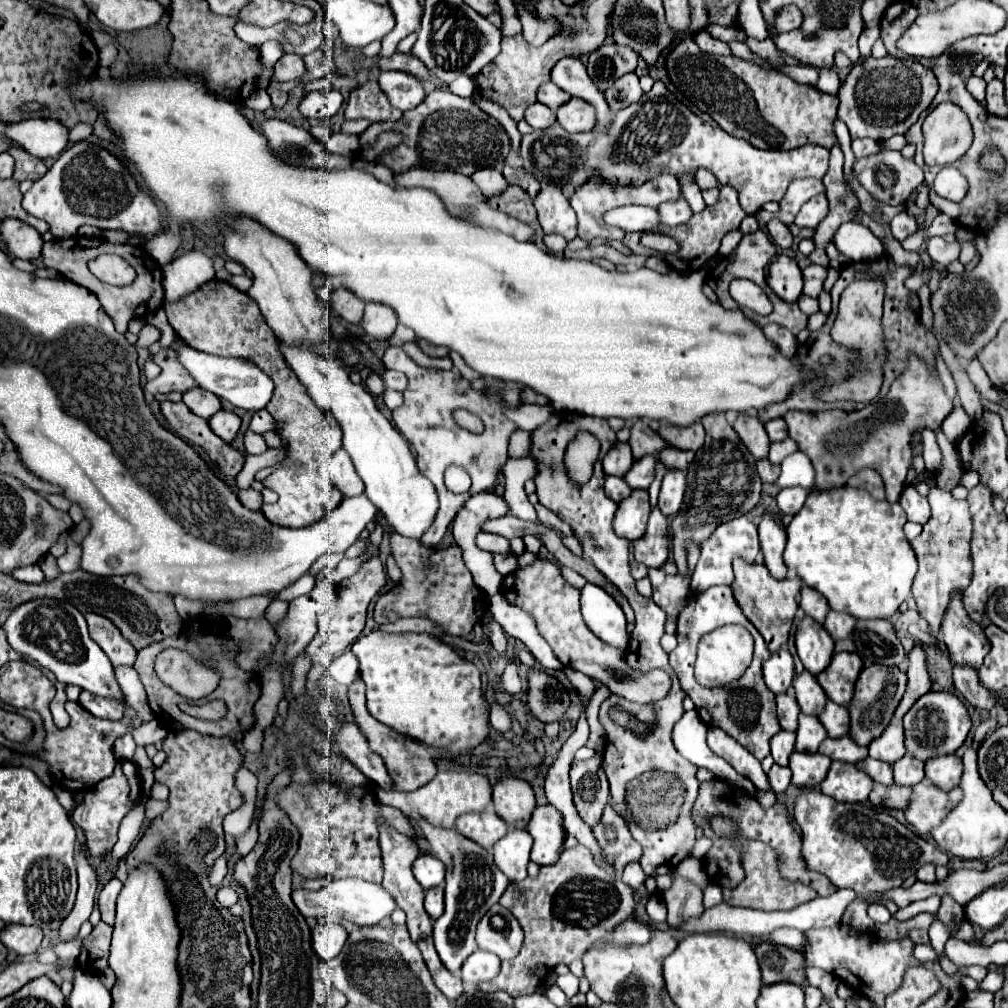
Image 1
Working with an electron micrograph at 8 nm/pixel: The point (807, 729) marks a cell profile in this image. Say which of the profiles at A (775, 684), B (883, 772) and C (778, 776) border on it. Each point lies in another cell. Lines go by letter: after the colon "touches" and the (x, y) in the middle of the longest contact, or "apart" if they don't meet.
A: apart
B: apart
C: apart

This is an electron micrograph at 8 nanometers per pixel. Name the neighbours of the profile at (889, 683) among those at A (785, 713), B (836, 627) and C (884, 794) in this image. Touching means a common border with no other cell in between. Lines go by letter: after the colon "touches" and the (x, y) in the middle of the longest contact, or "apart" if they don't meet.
A: apart
B: apart
C: apart

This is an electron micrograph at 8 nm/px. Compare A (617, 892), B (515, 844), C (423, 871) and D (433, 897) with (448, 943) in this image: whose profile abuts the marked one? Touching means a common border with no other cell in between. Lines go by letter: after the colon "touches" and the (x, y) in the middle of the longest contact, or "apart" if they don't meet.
A: touches (504, 892)
B: touches (498, 867)
C: touches (442, 863)
D: touches (443, 903)

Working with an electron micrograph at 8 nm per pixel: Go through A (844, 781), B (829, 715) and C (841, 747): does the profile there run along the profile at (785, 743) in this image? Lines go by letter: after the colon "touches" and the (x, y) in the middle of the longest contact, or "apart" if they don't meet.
A: apart
B: apart
C: apart

